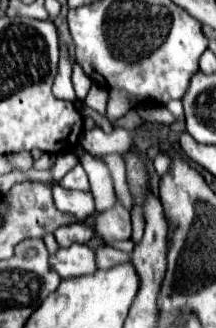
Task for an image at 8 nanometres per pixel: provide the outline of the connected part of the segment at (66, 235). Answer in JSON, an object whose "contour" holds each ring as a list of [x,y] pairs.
{"contour":[[[75,221],[71,225],[63,225],[55,231],[55,239],[59,245],[87,243],[93,237],[93,229],[85,221]]]}

